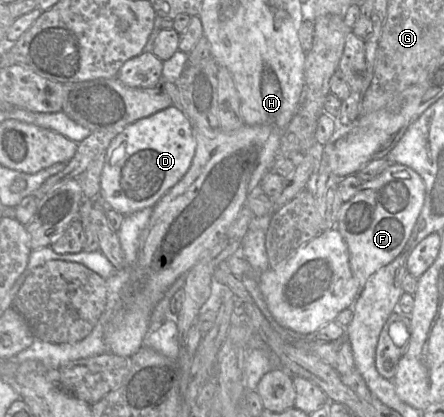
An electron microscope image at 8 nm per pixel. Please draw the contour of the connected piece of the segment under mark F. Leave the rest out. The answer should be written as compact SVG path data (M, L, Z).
M391 164L371 181L363 182L362 189L338 212L338 229L349 250L352 274L359 285L359 294L367 280L377 270L391 263L407 244L425 200L425 184L410 167Z

